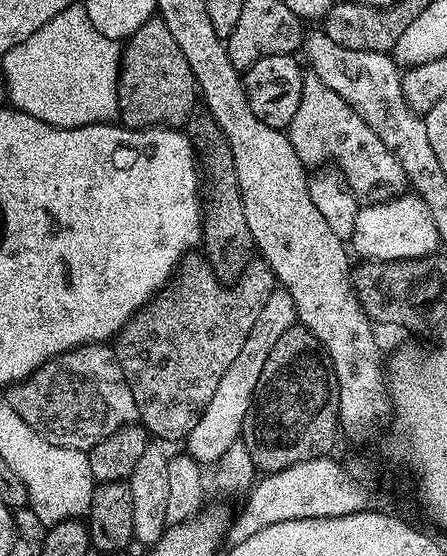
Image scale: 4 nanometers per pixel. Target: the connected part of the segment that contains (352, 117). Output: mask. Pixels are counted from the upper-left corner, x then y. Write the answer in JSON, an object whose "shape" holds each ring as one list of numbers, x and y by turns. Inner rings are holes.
{"shape":[[303,75,300,106,296,106,288,135,292,150,296,150,303,164,322,166,333,162,338,171,345,174,359,201,378,204,407,191,408,181,400,162,390,153,388,146,376,138,376,130,372,130,372,126,368,126,368,122,364,122,364,118,360,118,360,114,356,114,356,110,332,90,332,86,326,86,316,75]]}

